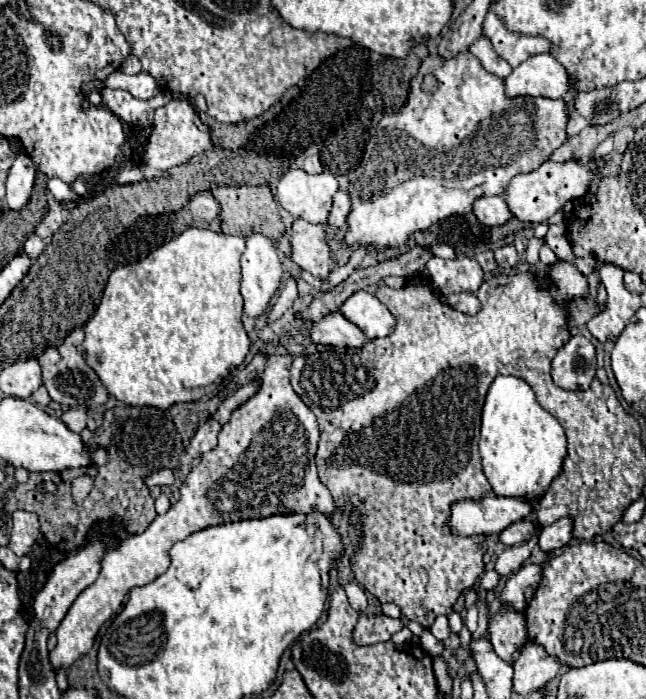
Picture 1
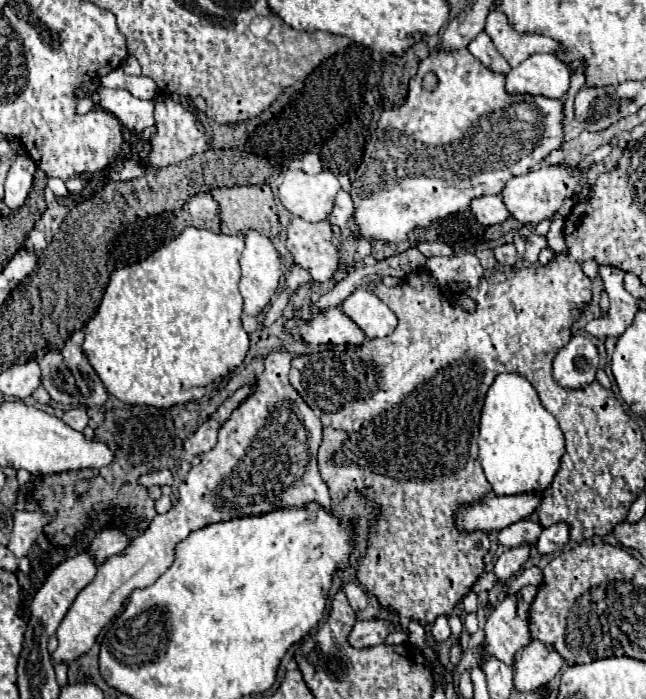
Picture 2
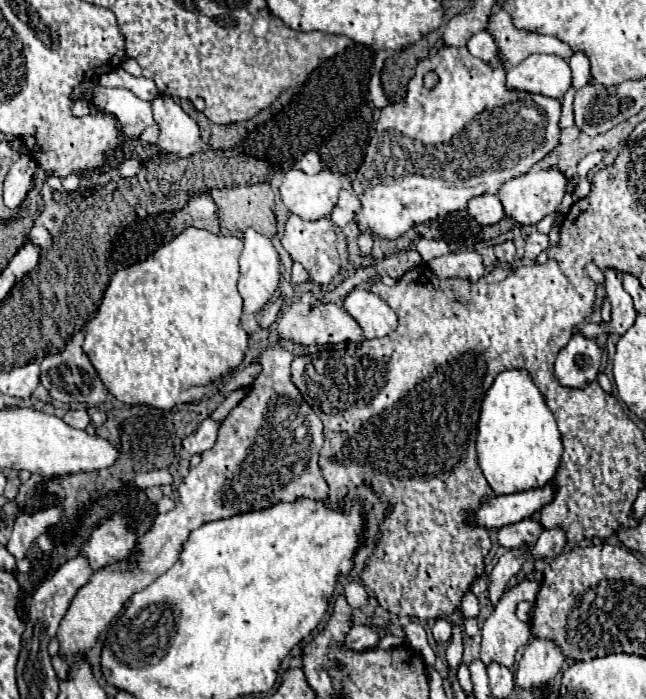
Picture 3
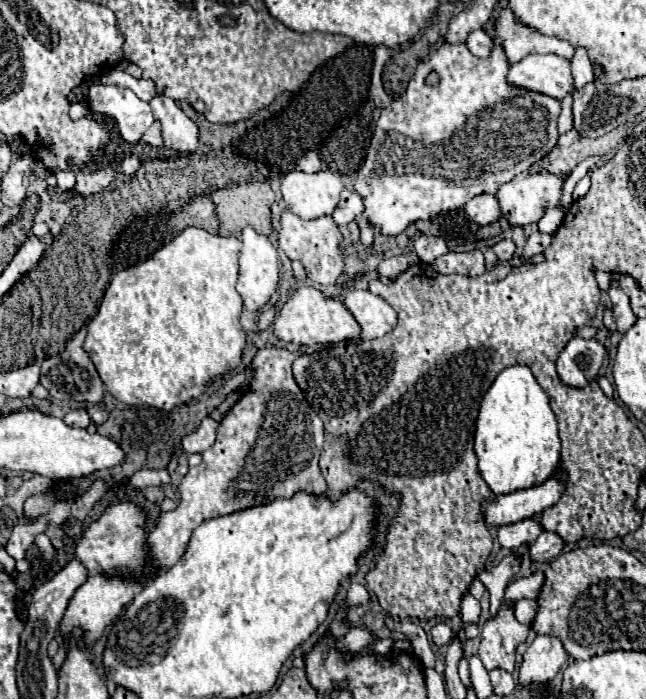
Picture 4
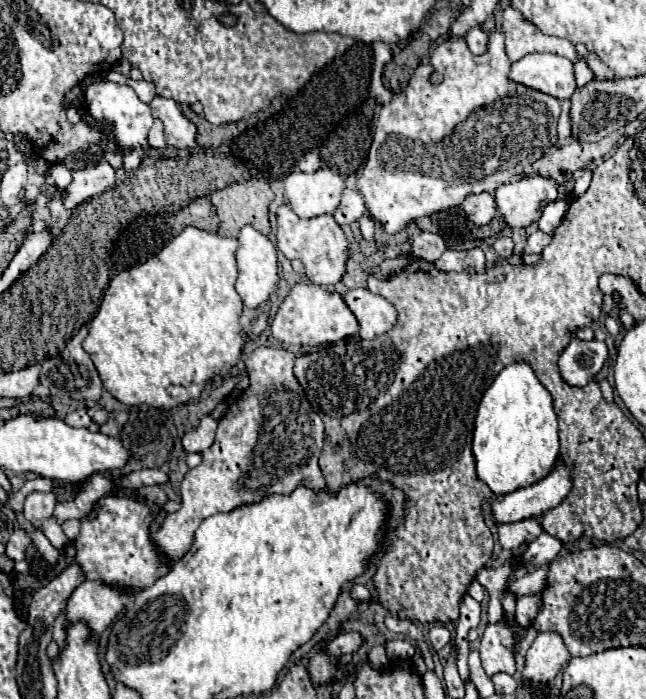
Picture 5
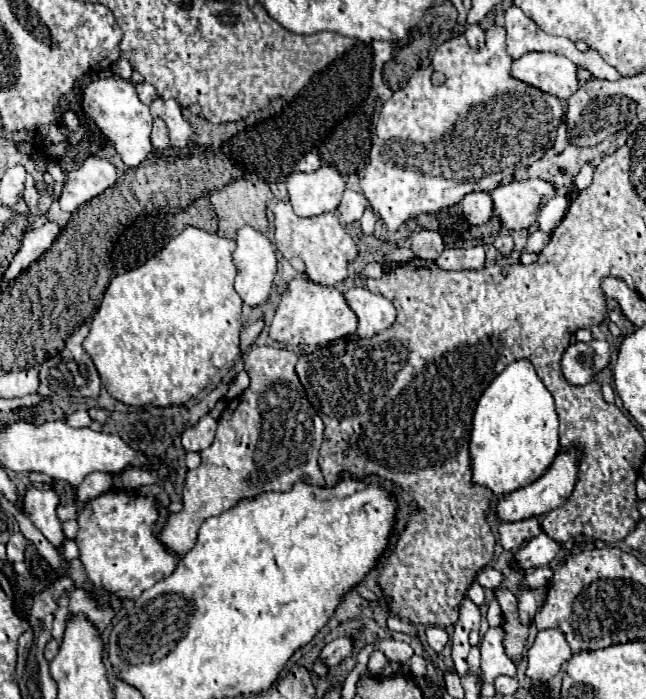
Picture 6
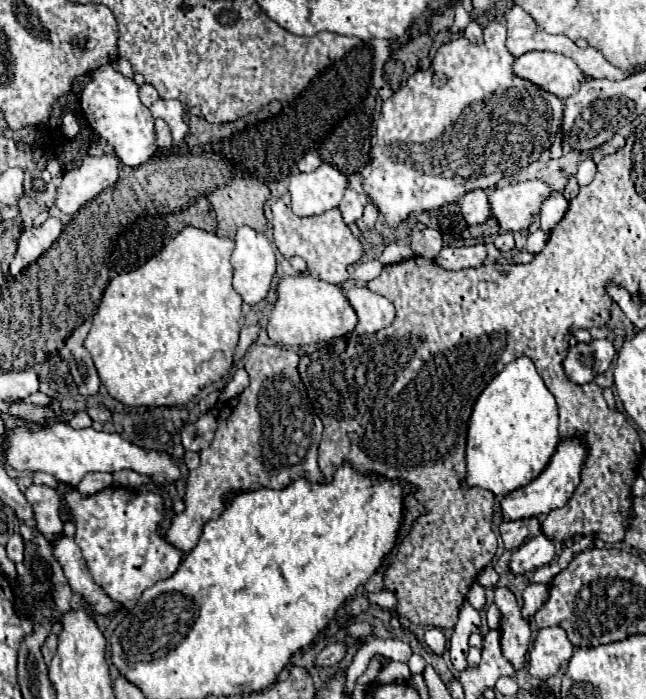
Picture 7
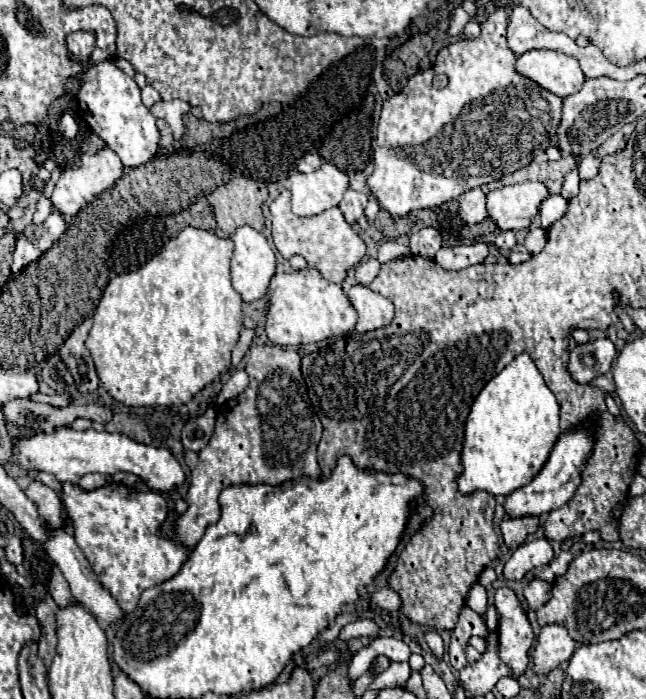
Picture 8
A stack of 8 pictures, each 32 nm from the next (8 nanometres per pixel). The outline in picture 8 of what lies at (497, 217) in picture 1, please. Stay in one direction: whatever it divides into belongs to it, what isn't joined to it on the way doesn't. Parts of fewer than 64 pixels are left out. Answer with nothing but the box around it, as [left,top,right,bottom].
[458,188,488,224]

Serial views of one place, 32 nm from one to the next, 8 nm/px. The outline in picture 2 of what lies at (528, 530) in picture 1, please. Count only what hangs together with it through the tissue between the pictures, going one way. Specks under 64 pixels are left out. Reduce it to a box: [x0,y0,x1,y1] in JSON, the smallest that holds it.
[498,520,542,548]

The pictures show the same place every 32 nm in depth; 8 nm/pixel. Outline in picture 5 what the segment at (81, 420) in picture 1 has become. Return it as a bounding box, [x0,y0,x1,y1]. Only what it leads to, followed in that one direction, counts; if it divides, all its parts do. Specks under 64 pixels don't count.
[64,408,92,428]

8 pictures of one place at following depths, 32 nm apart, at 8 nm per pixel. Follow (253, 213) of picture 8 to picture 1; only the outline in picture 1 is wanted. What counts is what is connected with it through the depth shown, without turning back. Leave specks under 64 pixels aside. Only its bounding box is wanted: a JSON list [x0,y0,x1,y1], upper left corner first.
[212,186,286,240]

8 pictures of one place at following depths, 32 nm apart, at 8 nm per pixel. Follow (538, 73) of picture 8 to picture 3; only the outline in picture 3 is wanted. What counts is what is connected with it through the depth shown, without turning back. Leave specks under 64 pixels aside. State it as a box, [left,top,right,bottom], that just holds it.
[506,54,570,98]

